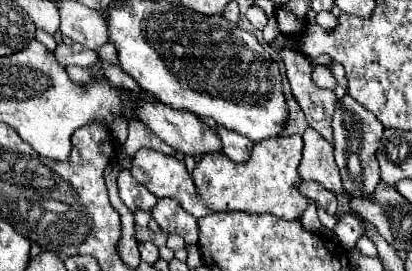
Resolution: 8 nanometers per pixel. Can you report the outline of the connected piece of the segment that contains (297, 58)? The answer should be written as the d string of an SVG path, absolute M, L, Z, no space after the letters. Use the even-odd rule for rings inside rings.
M283 50L281 58L287 68L291 92L295 96L295 100L299 102L301 110L305 112L307 124L311 128L315 128L317 132L321 132L321 136L325 136L327 142L335 144L333 128L331 128L331 116L335 110L335 104L339 102L335 92L333 90L319 90L313 86L313 82L311 82L313 64L301 52Z

